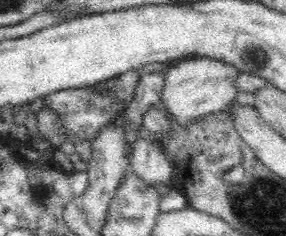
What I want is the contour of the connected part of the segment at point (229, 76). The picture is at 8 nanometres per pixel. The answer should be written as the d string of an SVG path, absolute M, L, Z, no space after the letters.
M185 57L168 69L166 85L157 105L163 107L165 113L176 116L181 125L190 125L197 117L224 111L228 107L237 95L236 75L241 72L236 66L220 59Z

